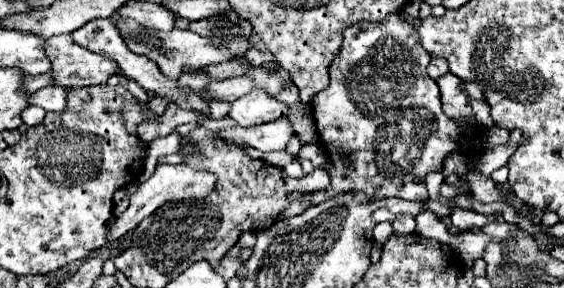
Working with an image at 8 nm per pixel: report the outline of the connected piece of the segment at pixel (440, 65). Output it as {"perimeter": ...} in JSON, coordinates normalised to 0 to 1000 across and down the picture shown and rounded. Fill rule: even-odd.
{"perimeter":[[[766,194],[762,222],[759,222],[759,257],[773,278],[773,271],[787,264],[787,250],[794,250],[794,215],[787,201],[780,201],[780,194]]]}

